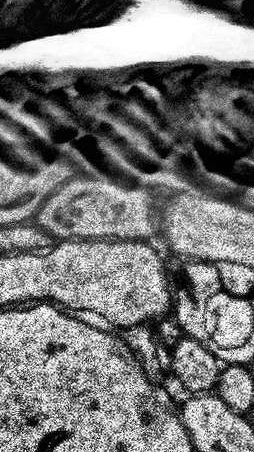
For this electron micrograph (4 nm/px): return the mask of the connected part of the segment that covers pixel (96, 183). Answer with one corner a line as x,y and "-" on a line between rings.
84,175
67,179
54,193
50,193
34,216
34,223
53,240
65,239
138,239
151,240
152,234
158,231
158,207
152,204
149,188
143,185
133,185
116,177
103,179
100,175

